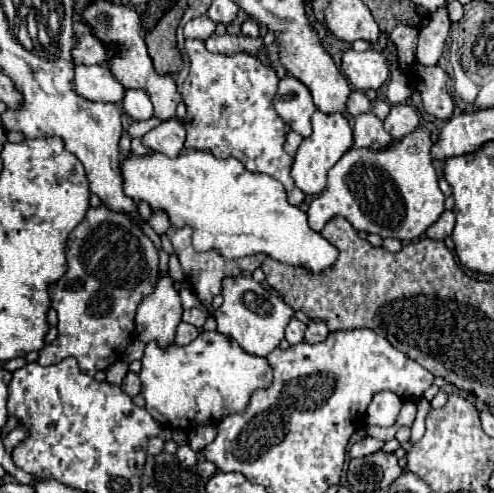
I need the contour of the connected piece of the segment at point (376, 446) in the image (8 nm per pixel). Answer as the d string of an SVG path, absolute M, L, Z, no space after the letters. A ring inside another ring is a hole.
M366 436L366 438L358 440L358 442L354 442L350 446L350 452L348 454L350 454L350 458L360 458L360 456L368 456L372 452L378 452L382 446L384 446L382 440L376 440L376 438Z

